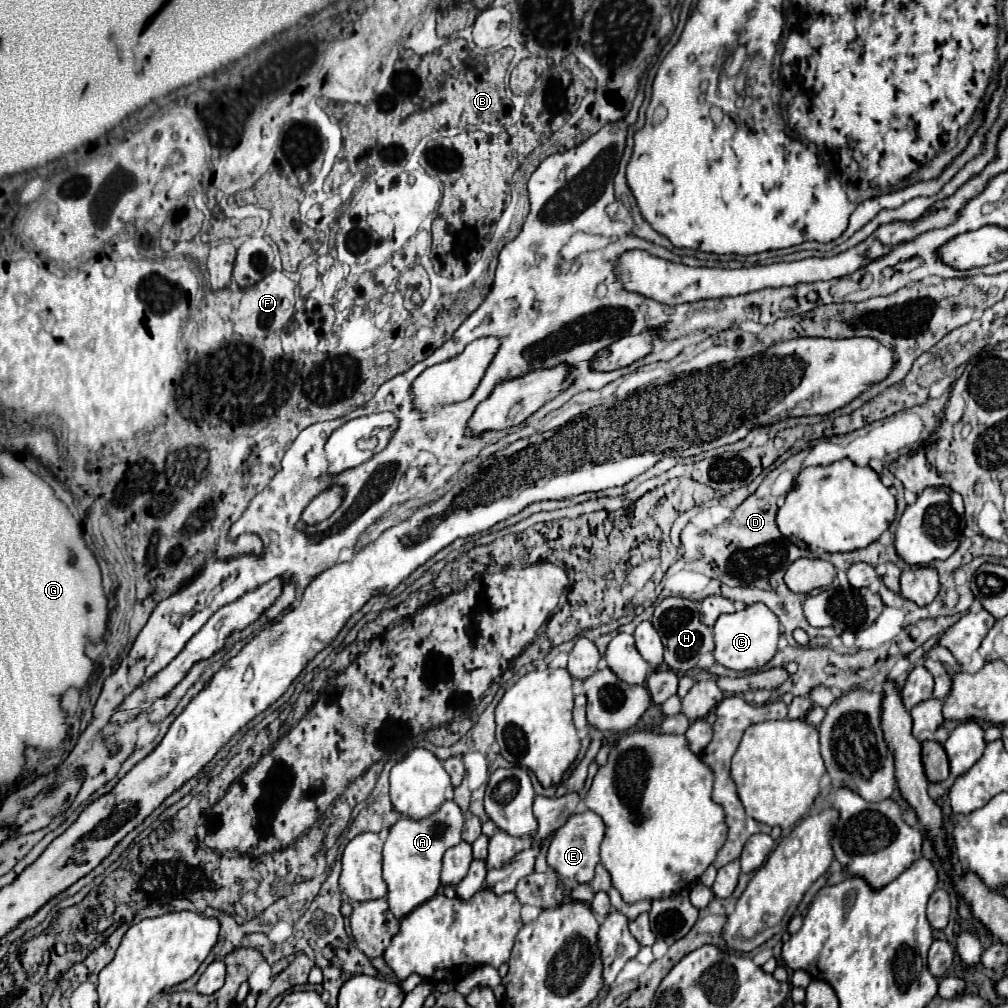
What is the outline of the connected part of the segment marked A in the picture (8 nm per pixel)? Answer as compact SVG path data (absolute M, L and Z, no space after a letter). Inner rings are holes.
M444 802L444 806L432 814L432 818L422 818L420 822L412 822L410 818L400 818L388 834L388 840L384 842L384 880L388 884L388 904L390 904L390 912L396 918L404 918L408 916L414 908L418 908L420 904L424 904L426 900L434 898L438 894L440 888L440 866L442 866L442 856L448 848L460 844L460 834L462 834L462 826L464 826L464 818L460 808L456 806L456 802Z

